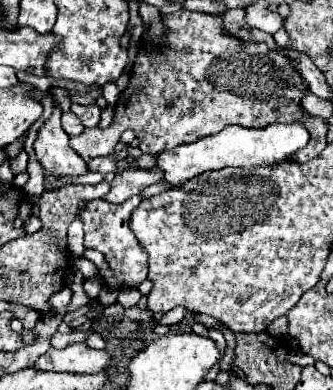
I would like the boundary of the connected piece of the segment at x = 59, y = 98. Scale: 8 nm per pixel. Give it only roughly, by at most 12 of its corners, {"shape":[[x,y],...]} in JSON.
{"shape":[[51,87],[48,92],[62,112],[70,110],[72,102],[67,90]]}

